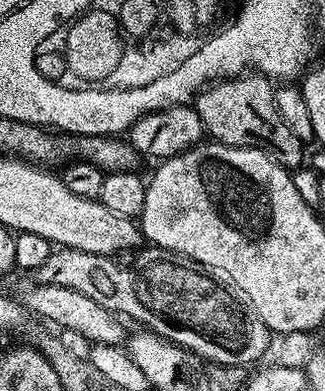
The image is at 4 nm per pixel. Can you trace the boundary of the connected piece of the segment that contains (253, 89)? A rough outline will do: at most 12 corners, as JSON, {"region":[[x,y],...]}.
{"region":[[268,77],[206,85],[193,107],[212,141],[304,163]]}

